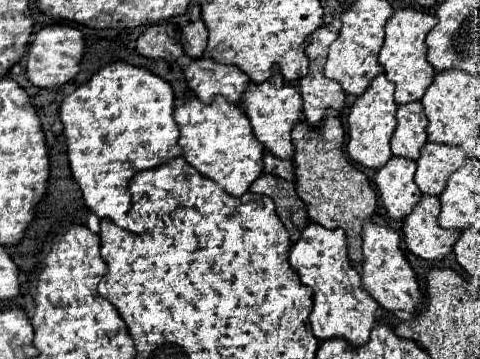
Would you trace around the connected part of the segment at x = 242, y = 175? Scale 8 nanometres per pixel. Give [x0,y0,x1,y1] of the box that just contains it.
[174,98,264,198]

